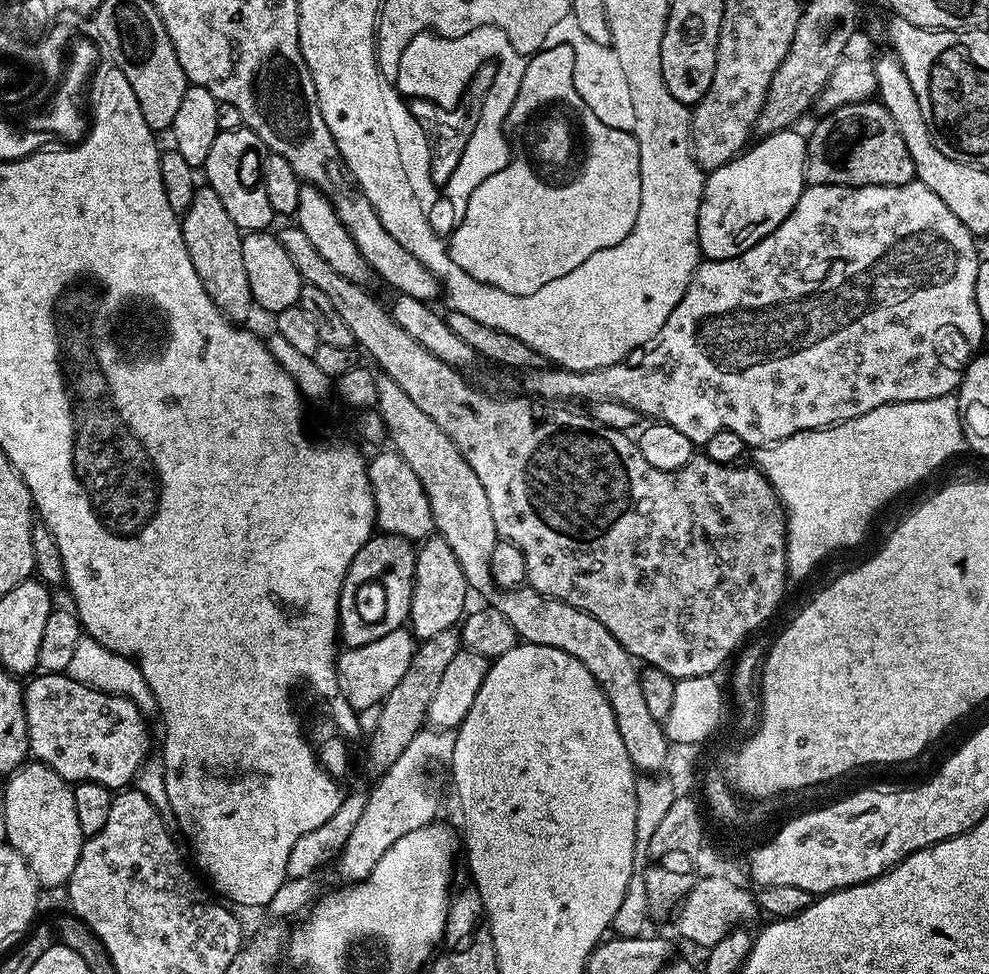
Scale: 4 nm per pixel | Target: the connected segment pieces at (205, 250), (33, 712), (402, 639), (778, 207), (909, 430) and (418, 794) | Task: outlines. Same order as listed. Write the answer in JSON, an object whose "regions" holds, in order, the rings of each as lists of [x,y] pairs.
{"regions":[[[[207,186],[197,187],[194,202],[182,213],[180,221],[182,238],[186,242],[186,250],[190,254],[190,262],[194,262],[194,274],[202,282],[206,294],[218,306],[222,315],[233,322],[244,322],[248,311],[253,311],[250,282],[246,278],[246,265],[242,262],[242,229],[226,214],[226,206],[222,206],[222,198],[214,194]]],[[[46,672],[33,675],[24,684],[24,705],[29,753],[73,786],[94,782],[113,790],[127,789],[140,773],[145,760],[149,759],[149,721],[126,696],[99,692],[82,682],[74,682],[74,678],[62,672]]],[[[407,627],[390,630],[390,634],[382,634],[382,638],[374,638],[366,646],[348,648],[336,657],[336,676],[348,704],[357,710],[374,708],[384,703],[384,700],[398,686],[402,674],[410,667],[412,656],[416,652],[417,641]]],[[[789,130],[757,139],[739,156],[726,162],[721,168],[715,168],[714,171],[707,173],[702,202],[698,210],[698,242],[701,257],[704,260],[734,258],[750,250],[750,246],[762,242],[766,234],[774,231],[788,217],[790,210],[794,210],[798,198],[805,190],[804,162],[807,155],[805,137],[803,135],[800,137],[796,130]]],[[[955,395],[939,396],[918,402],[898,402],[878,406],[870,414],[834,424],[831,428],[815,428],[799,432],[785,440],[755,449],[755,467],[772,484],[788,517],[788,574],[793,581],[804,580],[819,560],[839,548],[848,548],[864,536],[872,515],[887,500],[907,490],[911,484],[928,476],[939,464],[965,451],[964,422],[960,419],[960,401]]],[[[423,728],[414,734],[413,741],[406,746],[390,770],[375,781],[376,786],[369,789],[365,809],[336,859],[336,867],[347,881],[366,879],[378,864],[378,859],[386,854],[394,842],[410,834],[410,831],[435,821],[438,802],[426,776],[435,760],[440,760],[444,766],[451,763],[456,742],[457,728]]]]}

